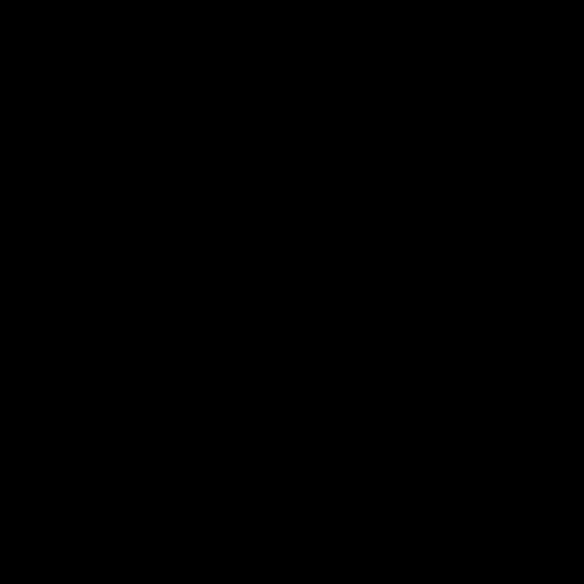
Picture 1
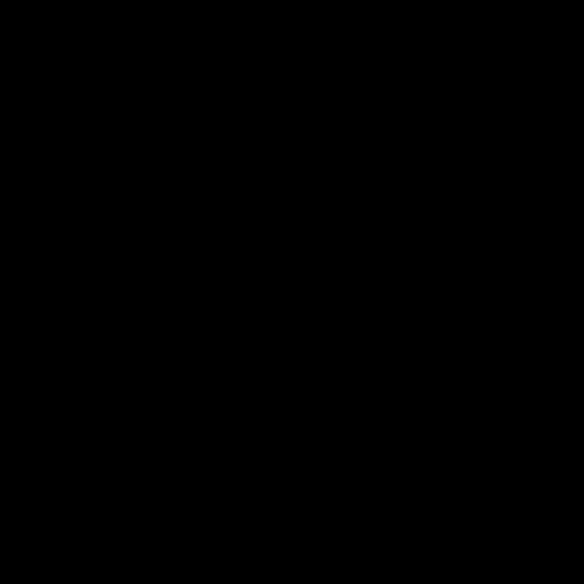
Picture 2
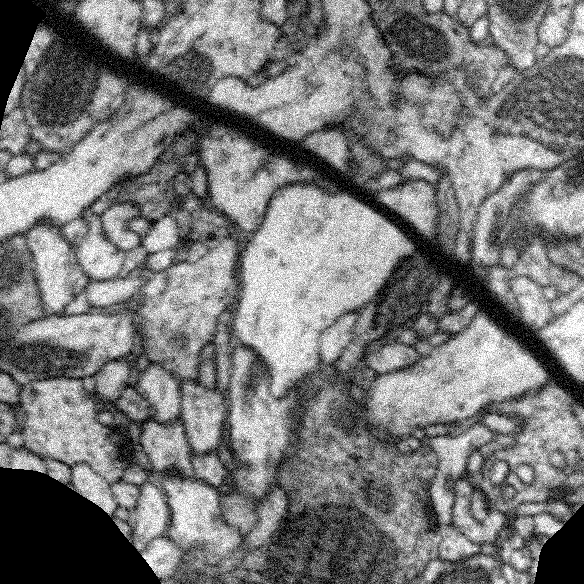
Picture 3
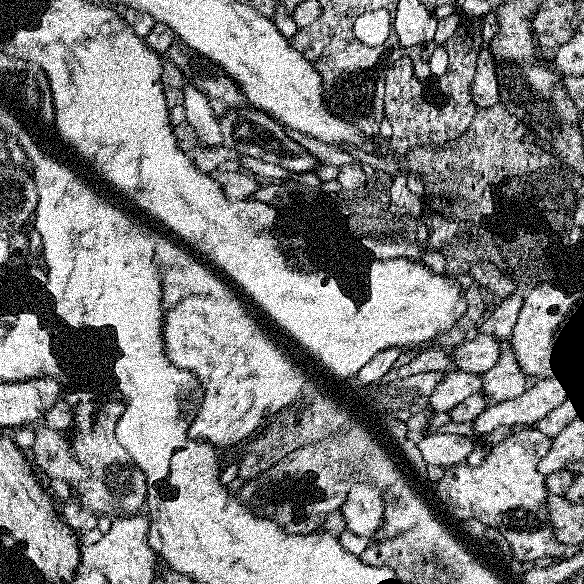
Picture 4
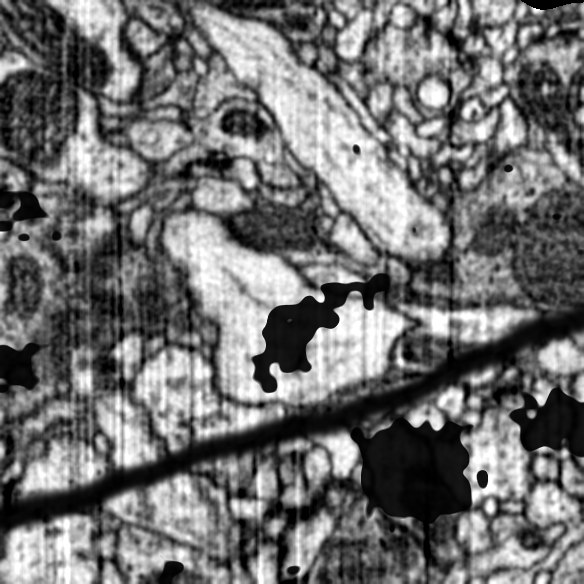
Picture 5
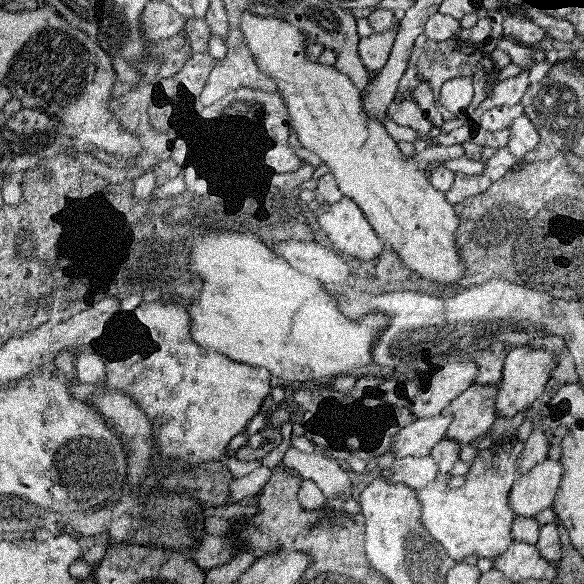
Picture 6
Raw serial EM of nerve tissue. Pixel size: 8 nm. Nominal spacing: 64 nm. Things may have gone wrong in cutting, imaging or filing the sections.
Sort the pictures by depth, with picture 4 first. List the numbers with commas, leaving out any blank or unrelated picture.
4, 3, 5, 6

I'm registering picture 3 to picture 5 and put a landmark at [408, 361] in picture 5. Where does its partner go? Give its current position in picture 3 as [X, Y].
[246, 356]

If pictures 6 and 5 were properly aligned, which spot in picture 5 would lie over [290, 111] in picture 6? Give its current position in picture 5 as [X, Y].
[278, 121]

